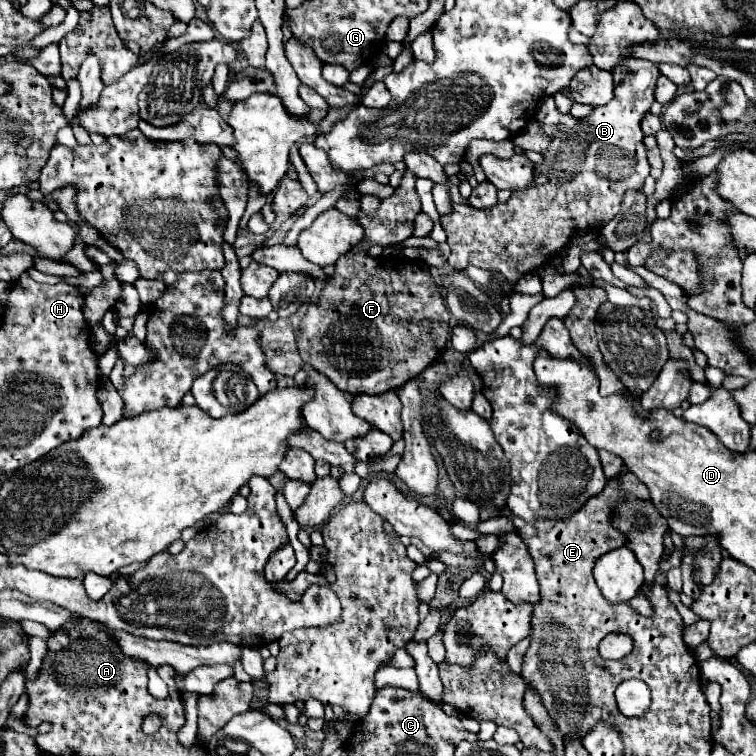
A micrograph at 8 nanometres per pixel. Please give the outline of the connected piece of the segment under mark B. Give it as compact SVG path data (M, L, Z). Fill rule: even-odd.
M630 58L612 73L615 82L613 100L605 106L593 108L593 112L583 118L579 130L557 126L557 134L551 138L547 152L543 152L543 162L535 164L537 178L533 178L533 186L529 186L529 190L513 194L505 204L493 206L493 210L473 210L473 206L469 204L451 204L451 214L441 216L441 226L447 232L447 244L451 246L449 264L455 270L465 270L467 264L473 264L479 268L497 270L509 284L517 284L523 274L537 270L545 260L563 250L575 232L587 226L601 226L609 222L619 212L623 194L627 190L643 188L643 182L649 174L649 164L639 124L655 102L653 90L659 68L651 61Z

